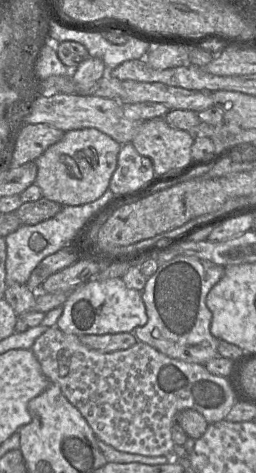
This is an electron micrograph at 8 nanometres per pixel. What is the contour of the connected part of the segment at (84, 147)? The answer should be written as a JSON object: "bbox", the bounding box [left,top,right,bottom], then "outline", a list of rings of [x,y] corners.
{"bbox":[34,128,120,206],"outline":[[[96,128],[66,131],[57,143],[47,148],[34,161],[37,166],[35,183],[45,198],[62,206],[92,202],[109,188],[120,150],[120,143]]]}

